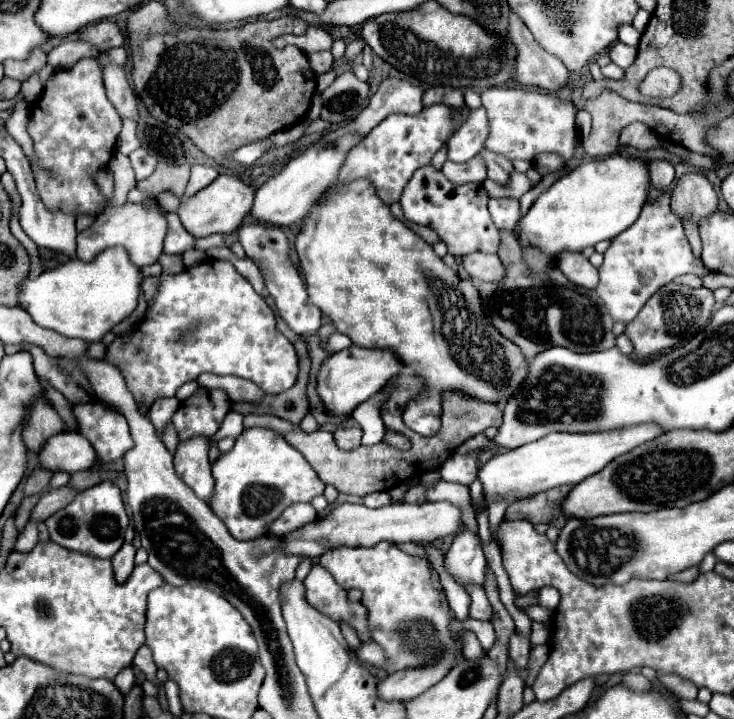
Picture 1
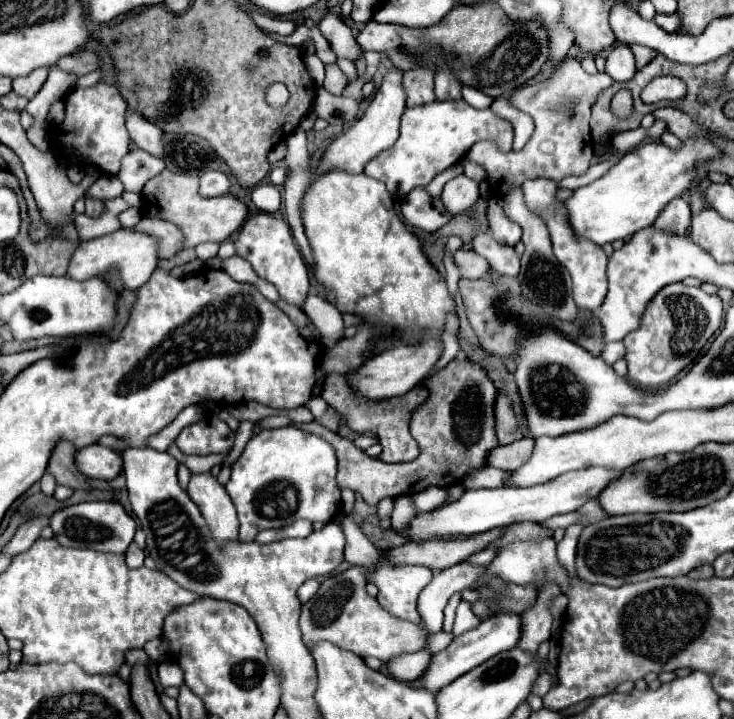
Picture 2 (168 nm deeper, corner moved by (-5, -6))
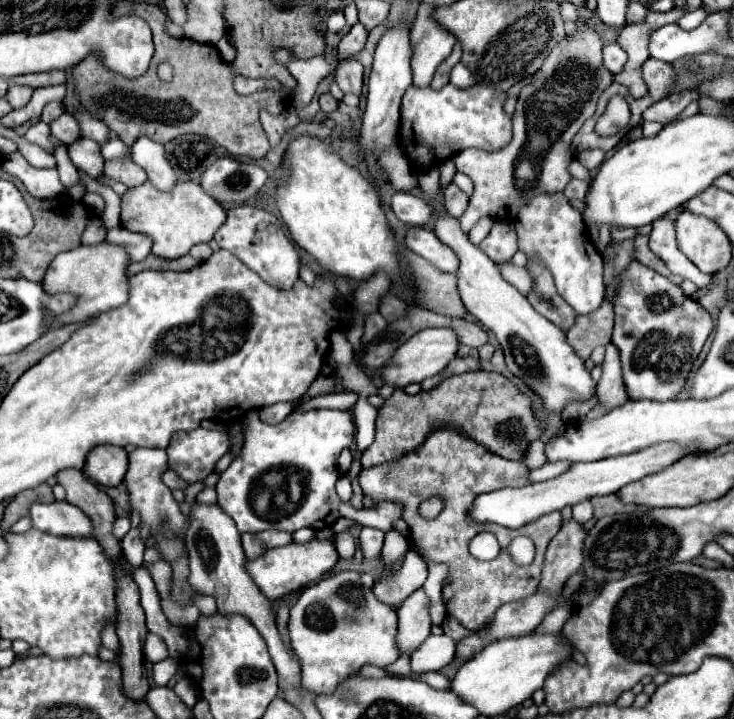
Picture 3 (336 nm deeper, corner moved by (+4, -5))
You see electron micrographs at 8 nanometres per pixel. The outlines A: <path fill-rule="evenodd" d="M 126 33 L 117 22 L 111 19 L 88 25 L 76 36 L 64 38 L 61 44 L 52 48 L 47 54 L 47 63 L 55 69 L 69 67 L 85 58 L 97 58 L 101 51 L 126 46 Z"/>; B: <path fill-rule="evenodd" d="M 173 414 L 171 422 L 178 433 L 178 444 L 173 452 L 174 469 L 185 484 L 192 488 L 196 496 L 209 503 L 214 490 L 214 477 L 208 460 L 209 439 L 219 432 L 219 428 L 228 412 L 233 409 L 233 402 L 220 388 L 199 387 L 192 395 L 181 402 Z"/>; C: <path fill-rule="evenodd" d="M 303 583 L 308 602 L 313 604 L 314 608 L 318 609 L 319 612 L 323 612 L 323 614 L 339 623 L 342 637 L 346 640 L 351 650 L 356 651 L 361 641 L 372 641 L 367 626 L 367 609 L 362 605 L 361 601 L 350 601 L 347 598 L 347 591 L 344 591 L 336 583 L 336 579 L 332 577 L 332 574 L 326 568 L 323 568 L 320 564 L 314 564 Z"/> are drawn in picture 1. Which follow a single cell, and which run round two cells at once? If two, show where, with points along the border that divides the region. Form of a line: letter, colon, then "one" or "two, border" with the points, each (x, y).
A: two, border (76, 35), (82, 39), (89, 40), (100, 51)
B: two, border (208, 439), (205, 435), (200, 434), (179, 440)
C: two, border (339, 623), (342, 620), (346, 621), (361, 640)

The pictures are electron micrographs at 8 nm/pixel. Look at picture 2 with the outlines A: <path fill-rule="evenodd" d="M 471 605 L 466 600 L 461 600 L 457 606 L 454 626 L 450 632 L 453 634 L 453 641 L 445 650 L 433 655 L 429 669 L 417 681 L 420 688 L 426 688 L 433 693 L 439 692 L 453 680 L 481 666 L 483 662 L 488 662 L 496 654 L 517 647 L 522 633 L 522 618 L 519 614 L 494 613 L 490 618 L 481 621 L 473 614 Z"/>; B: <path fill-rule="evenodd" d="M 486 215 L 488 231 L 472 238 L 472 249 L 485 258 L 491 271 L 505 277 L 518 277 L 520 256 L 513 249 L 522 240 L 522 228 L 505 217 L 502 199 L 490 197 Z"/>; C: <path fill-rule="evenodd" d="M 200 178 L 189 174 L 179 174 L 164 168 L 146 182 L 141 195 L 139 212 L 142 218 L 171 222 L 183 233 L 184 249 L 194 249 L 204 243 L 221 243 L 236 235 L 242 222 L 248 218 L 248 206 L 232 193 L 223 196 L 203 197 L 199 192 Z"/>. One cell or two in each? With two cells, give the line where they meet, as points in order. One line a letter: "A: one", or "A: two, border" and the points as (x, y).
A: two, border (482, 621), (468, 630), (454, 637)
B: two, border (489, 230), (490, 235), (497, 241), (512, 247)
C: one

